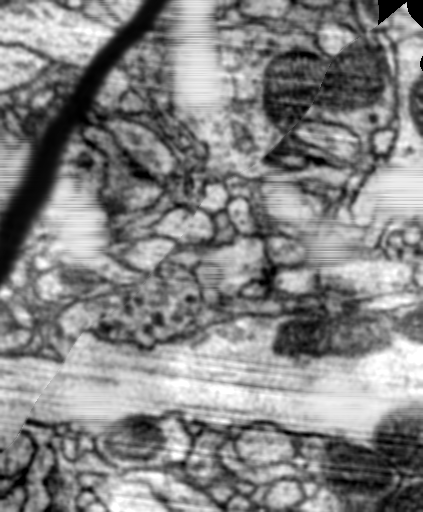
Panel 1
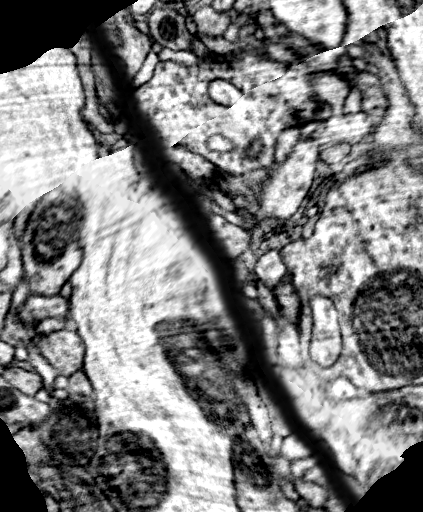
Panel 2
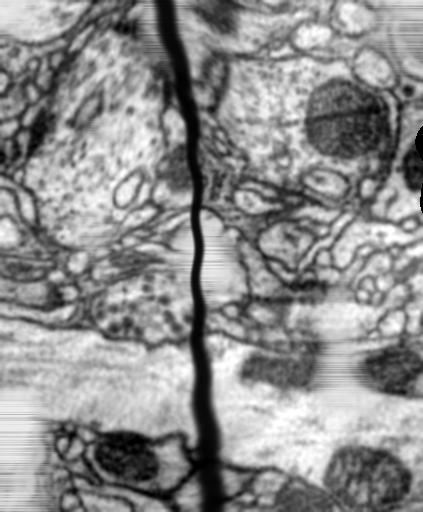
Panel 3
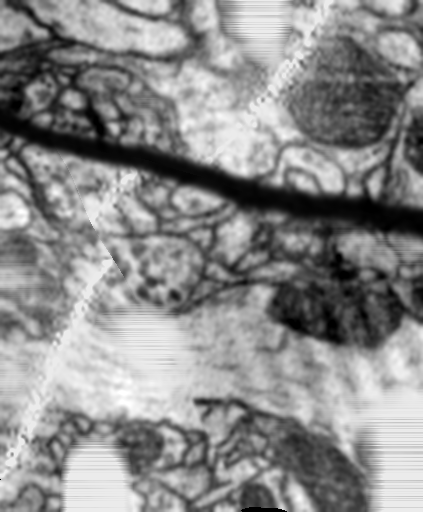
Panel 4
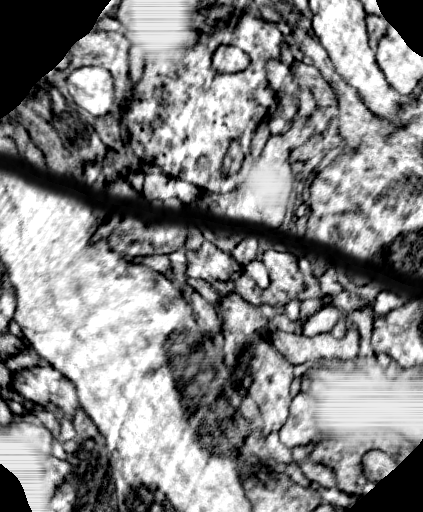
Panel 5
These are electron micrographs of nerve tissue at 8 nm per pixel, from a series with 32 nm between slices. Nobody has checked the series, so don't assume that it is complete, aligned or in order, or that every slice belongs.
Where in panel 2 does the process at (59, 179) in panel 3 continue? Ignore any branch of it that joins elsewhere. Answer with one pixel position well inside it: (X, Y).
(172, 116)

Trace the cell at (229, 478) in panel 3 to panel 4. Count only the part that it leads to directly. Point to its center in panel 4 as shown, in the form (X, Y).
(217, 427)

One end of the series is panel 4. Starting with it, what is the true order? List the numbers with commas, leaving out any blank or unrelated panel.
4, 5, 2, 1, 3

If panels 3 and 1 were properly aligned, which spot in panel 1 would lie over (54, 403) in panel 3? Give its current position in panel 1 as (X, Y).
(54, 406)

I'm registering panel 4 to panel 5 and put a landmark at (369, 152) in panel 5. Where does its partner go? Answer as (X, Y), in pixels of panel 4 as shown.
(193, 85)

